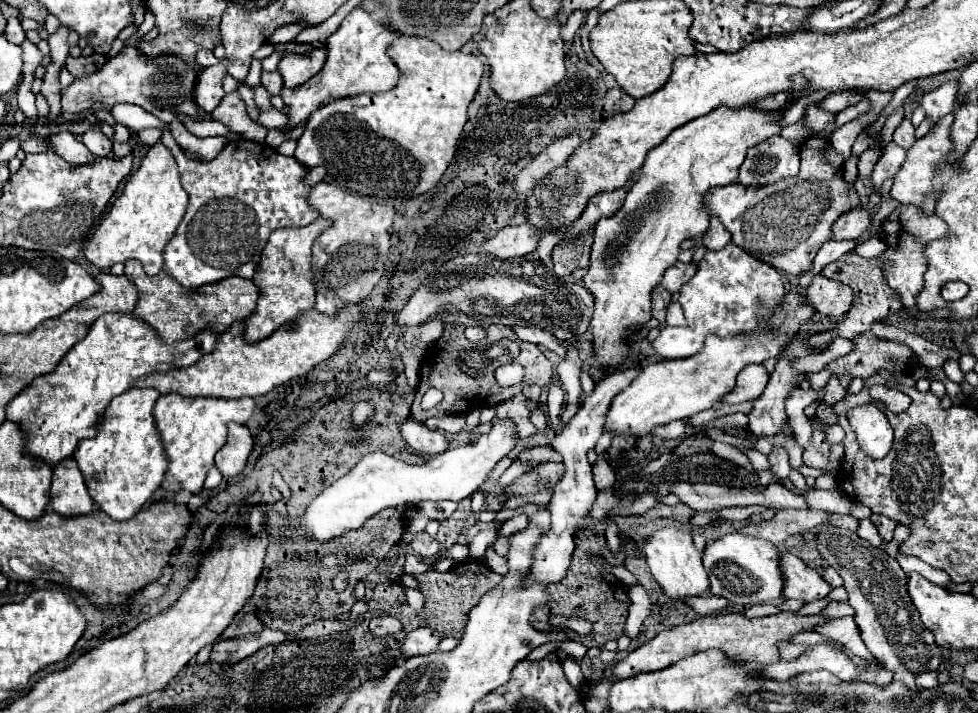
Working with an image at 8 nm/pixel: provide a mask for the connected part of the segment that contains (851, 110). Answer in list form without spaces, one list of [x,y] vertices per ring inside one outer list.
[[[863,97],[863,101],[859,103],[859,105],[853,105],[853,107],[847,107],[847,109],[843,109],[839,115],[837,115],[837,121],[835,121],[835,127],[833,131],[836,131],[841,125],[845,125],[845,123],[849,123],[849,121],[853,121],[855,117],[859,117],[861,113],[865,113],[869,109],[869,101]]]

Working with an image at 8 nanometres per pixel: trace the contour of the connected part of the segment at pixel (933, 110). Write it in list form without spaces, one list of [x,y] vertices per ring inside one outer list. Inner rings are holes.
[[[947,81],[941,87],[937,87],[935,91],[931,91],[929,95],[923,97],[921,107],[925,111],[925,117],[931,121],[931,129],[939,123],[941,117],[945,117],[953,111],[957,89],[959,89],[957,81]]]

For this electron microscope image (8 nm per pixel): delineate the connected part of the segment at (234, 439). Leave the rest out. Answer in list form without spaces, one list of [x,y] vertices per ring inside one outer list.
[[[229,423],[227,443],[215,455],[215,465],[221,471],[221,475],[225,479],[239,475],[247,463],[251,449],[253,449],[253,437],[249,429],[245,425]]]

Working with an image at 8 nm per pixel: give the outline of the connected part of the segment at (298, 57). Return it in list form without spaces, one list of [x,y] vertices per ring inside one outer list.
[[[325,47],[319,49],[311,49],[309,53],[301,55],[301,53],[285,53],[283,59],[279,61],[277,71],[283,77],[285,87],[297,87],[303,85],[305,81],[309,81],[309,77],[313,77],[315,73],[321,71],[323,63],[325,63]]]

